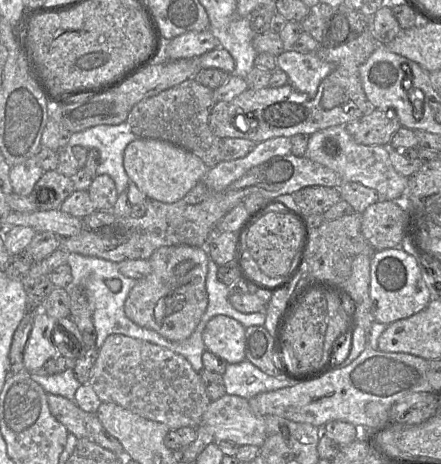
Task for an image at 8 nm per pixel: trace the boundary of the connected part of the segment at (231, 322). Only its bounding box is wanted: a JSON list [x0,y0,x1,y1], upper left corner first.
[202,315,246,364]

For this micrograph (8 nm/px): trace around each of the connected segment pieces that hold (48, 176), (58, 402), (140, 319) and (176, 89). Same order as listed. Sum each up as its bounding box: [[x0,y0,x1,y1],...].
[[29,170,74,211],[48,394,88,439],[125,246,209,342],[126,78,223,168]]

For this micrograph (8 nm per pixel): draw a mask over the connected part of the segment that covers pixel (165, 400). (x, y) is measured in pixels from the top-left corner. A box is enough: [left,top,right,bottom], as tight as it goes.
[87,334,211,430]

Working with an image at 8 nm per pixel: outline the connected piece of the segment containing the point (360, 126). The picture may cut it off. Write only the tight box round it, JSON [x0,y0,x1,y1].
[345,108,401,146]

